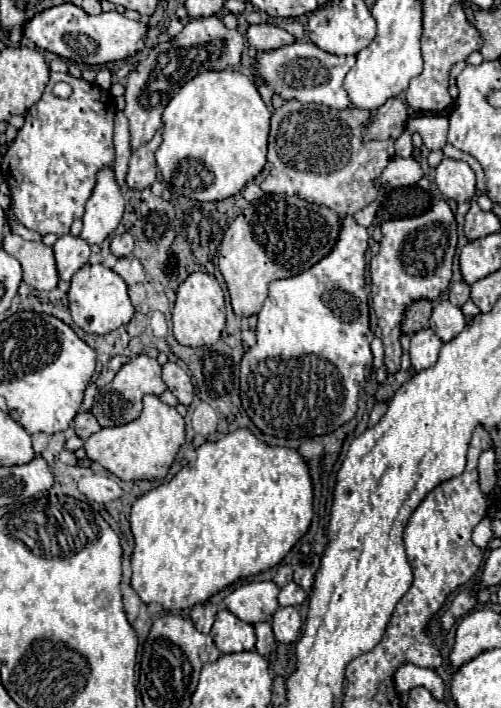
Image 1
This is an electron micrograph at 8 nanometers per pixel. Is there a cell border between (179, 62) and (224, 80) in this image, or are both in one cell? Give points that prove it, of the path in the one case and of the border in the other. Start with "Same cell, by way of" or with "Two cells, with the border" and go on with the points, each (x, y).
Two cells, with the border (161, 131), (163, 129), (162, 114), (168, 102), (172, 100), (176, 92), (186, 82), (208, 70), (220, 71), (237, 68)

